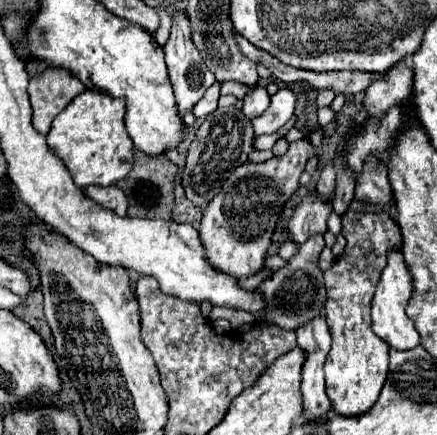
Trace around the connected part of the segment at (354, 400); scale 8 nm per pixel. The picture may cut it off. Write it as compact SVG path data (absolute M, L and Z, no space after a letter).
M354 212L342 216L342 234L348 240L344 254L336 258L330 270L324 272L326 282L326 322L332 334L332 350L326 358L326 394L338 414L360 414L372 406L384 386L388 372L388 344L382 342L370 328L370 300L376 282L386 266L388 250L402 248L400 226L390 214Z

